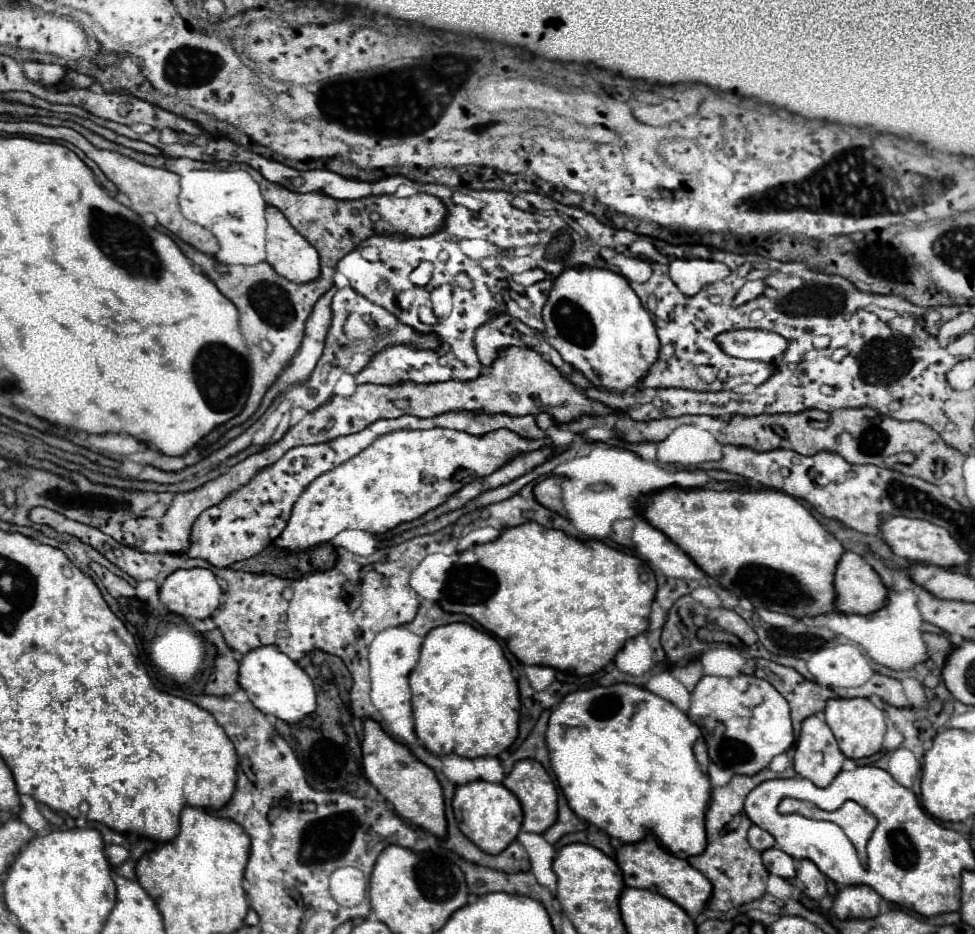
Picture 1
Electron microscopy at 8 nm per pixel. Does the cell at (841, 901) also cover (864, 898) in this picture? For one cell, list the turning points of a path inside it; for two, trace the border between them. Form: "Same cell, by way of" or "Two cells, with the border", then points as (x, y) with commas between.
Same cell, by way of (858, 896)

